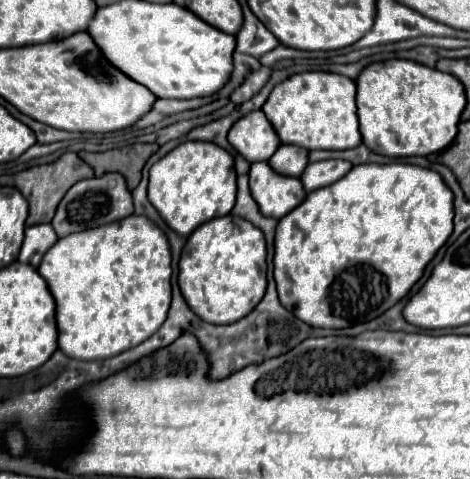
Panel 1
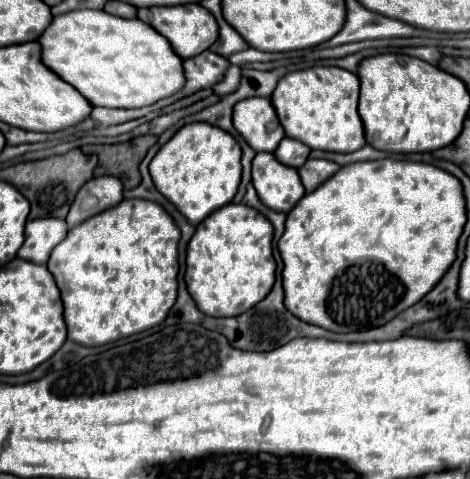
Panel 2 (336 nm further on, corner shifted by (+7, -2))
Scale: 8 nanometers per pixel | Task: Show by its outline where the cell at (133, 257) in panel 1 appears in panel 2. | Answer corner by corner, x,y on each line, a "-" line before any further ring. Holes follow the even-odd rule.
124,200
120,206
114,206
104,214
96,214
96,218
88,218
88,222
72,228
68,238
52,250
46,264
60,288
68,340
82,346
102,346
162,324
176,302
176,276
180,268
178,240
180,230
174,220
160,204
150,200

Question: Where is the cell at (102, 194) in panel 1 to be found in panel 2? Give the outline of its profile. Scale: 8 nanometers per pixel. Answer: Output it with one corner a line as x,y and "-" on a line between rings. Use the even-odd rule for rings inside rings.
100,176
88,180
76,194
76,200
70,206
66,216
68,228
82,224
84,220
118,206
124,200
122,182
116,176

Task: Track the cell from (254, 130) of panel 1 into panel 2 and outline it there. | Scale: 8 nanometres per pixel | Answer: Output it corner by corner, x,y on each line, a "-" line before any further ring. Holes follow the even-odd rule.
248,98
236,104
234,128
256,152
274,152
284,130
268,98

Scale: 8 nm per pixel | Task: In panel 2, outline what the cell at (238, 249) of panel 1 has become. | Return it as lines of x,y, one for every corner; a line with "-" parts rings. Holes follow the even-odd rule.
246,204
222,206
196,226
188,242
184,280
192,300
206,316
240,316
270,292
276,270
272,258
272,232
272,224

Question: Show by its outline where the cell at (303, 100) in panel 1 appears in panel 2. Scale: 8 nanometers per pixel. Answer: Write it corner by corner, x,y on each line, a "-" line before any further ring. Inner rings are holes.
316,66
280,78
270,100
288,138
300,140
314,150
354,152
366,144
364,126
356,110
358,86
358,76
348,70

